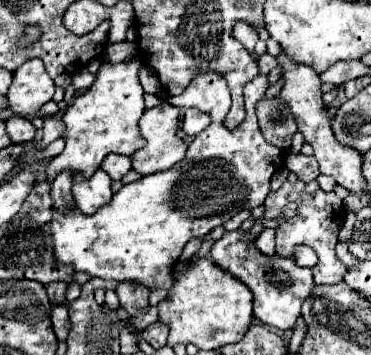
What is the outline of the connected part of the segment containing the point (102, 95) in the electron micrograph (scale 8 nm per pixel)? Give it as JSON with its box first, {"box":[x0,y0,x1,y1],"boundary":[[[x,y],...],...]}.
{"box":[47,61,145,183],"boundary":[[[139,61],[133,63],[103,63],[97,81],[79,95],[73,105],[65,109],[63,115],[63,131],[61,137],[65,139],[65,149],[47,163],[47,181],[51,183],[61,171],[71,171],[73,175],[81,173],[89,179],[103,163],[109,153],[127,155],[131,157],[145,145],[141,139],[137,121],[145,111],[143,103],[143,87],[139,83]]]}

